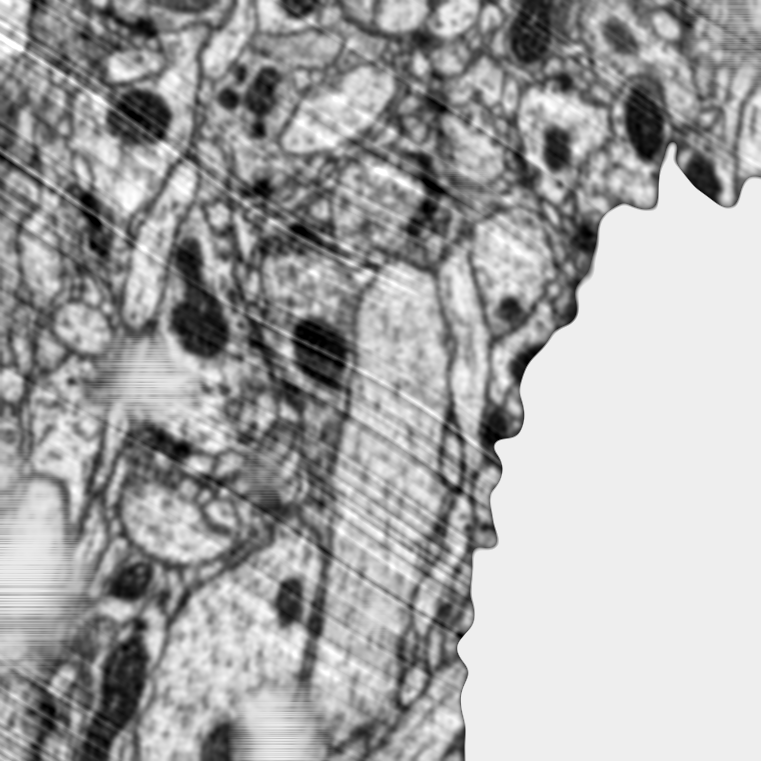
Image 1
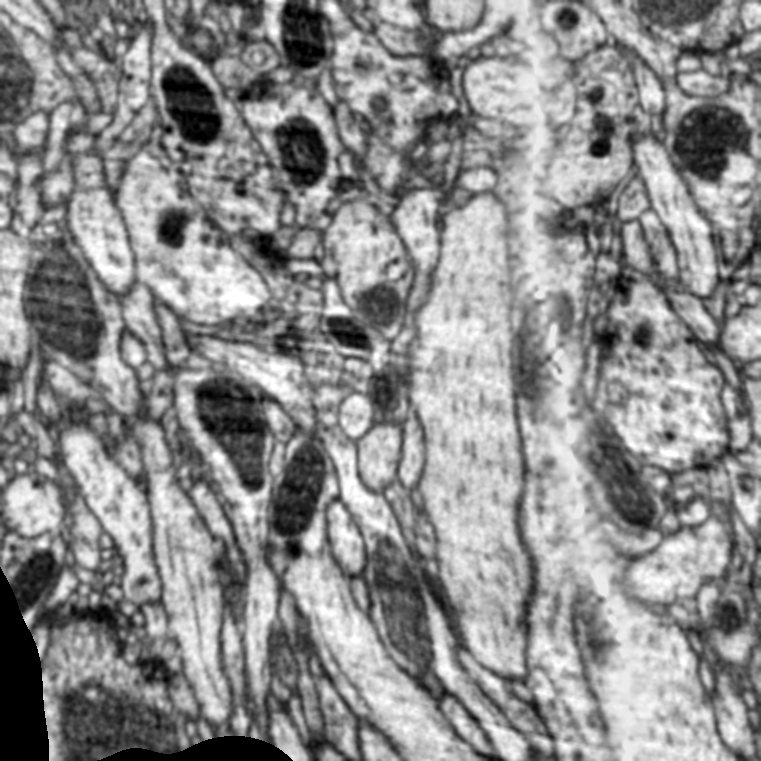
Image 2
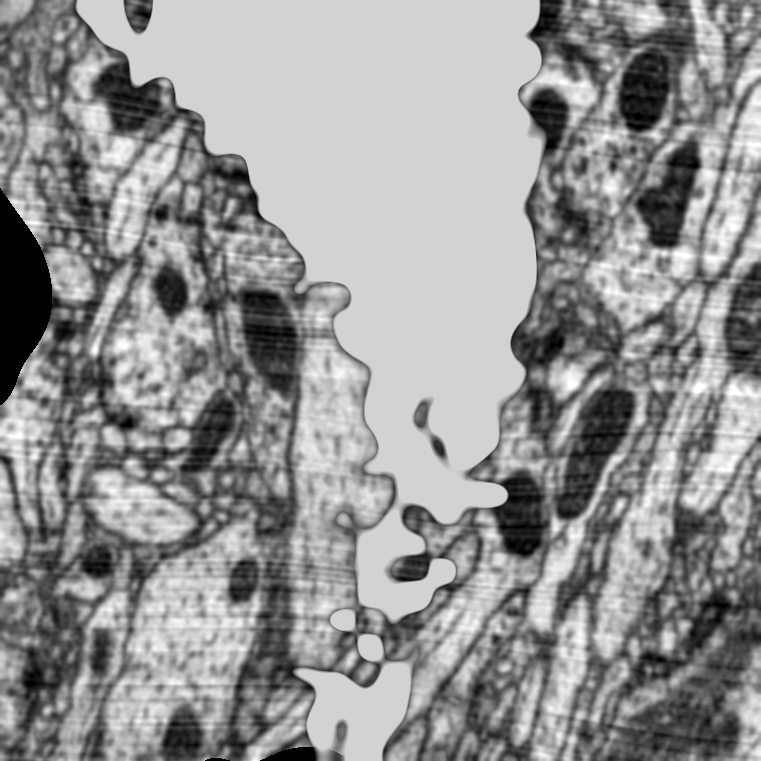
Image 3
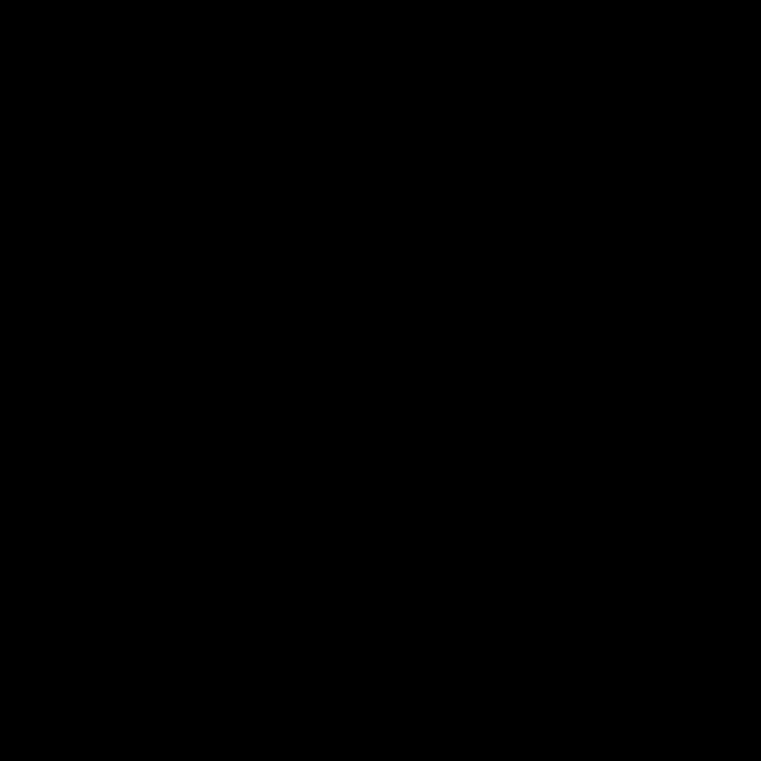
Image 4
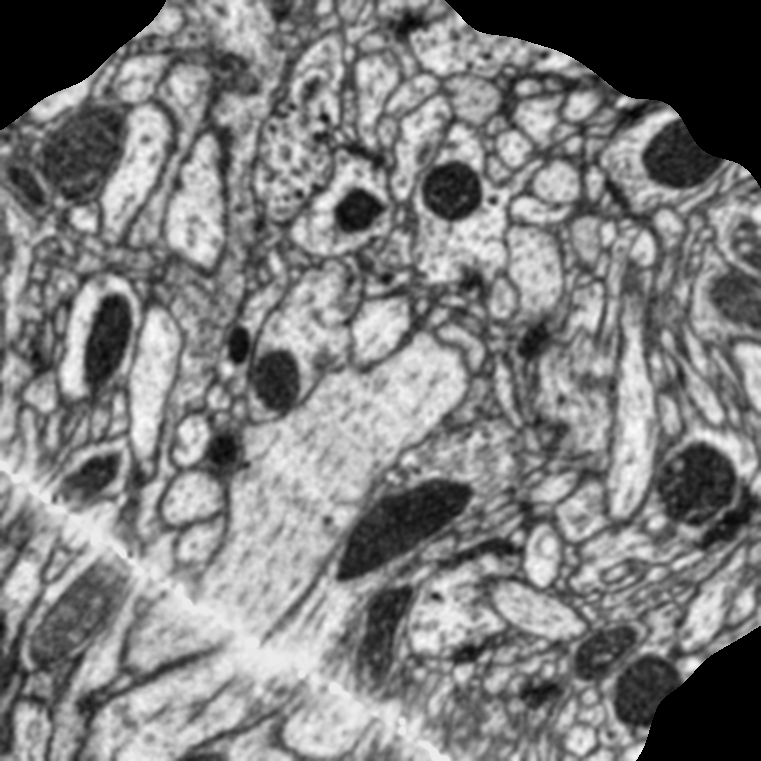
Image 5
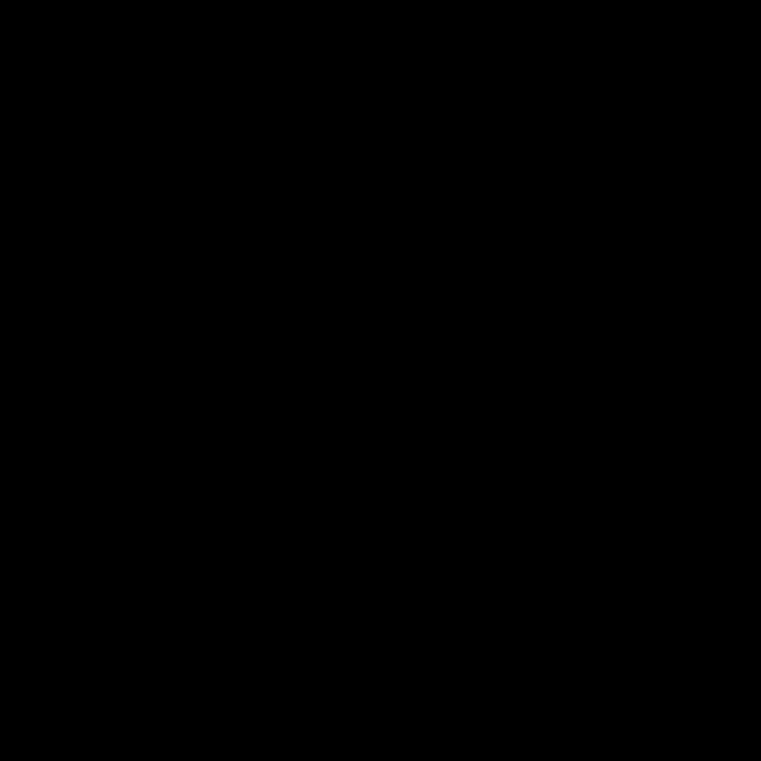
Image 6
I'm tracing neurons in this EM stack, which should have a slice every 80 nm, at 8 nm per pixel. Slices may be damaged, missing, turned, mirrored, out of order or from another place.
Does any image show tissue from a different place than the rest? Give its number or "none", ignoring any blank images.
none

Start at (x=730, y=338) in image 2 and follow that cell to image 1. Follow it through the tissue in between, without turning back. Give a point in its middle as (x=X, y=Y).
(x=88, y=331)

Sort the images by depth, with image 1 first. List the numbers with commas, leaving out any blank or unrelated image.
1, 3, 2, 5

